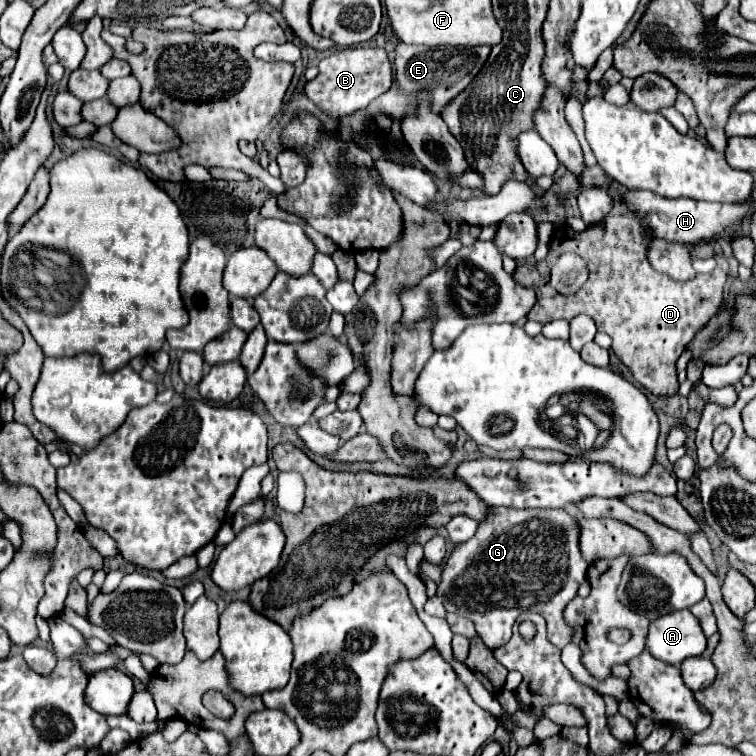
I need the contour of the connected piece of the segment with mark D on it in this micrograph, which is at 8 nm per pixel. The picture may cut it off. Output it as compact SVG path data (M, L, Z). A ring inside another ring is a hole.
M606 216L605 221L603 224L588 226L588 230L580 234L572 232L572 228L568 226L558 228L552 236L550 254L544 262L538 262L538 266L516 266L514 280L530 284L538 296L538 302L528 312L528 320L546 324L556 318L570 320L578 314L588 314L590 318L594 318L594 322L596 318L602 318L604 322L606 314L608 324L604 326L604 332L612 338L614 354L630 370L634 380L656 396L676 394L676 360L684 352L686 344L694 338L694 334L720 310L726 272L716 270L714 278L710 274L698 274L694 280L680 284L670 276L656 272L648 264L646 248L650 238L644 236L644 230L636 216ZM562 252L580 254L590 268L588 282L572 296L556 292L548 282L550 264L554 264L554 260Z

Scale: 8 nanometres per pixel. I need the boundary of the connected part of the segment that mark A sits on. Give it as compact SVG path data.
M676 610L656 618L646 636L646 648L658 660L680 666L690 656L700 656L706 650L706 636L700 620L690 610Z

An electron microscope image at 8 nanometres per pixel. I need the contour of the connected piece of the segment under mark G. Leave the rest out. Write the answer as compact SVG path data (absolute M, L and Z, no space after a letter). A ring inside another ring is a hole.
M490 508L488 520L478 526L476 534L474 534L470 540L462 542L462 544L458 544L458 546L454 548L452 556L448 558L448 562L446 562L446 566L444 566L442 582L438 584L436 594L442 598L446 612L454 612L454 614L460 614L460 616L470 618L470 620L476 624L476 632L486 640L484 644L488 644L488 648L492 648L492 650L510 640L510 636L512 636L512 624L514 624L514 620L516 620L524 610L542 614L542 616L548 620L548 640L550 640L552 644L556 644L558 648L564 648L566 644L570 644L572 628L570 628L568 622L564 620L562 612L564 612L566 604L568 604L572 598L578 596L578 588L580 588L580 584L582 584L584 578L586 578L586 568L588 568L588 564L584 562L584 558L580 556L580 550L578 550L578 524L576 524L576 520L574 520L572 516L568 516L568 512L564 512L564 510L510 510L510 508Z

